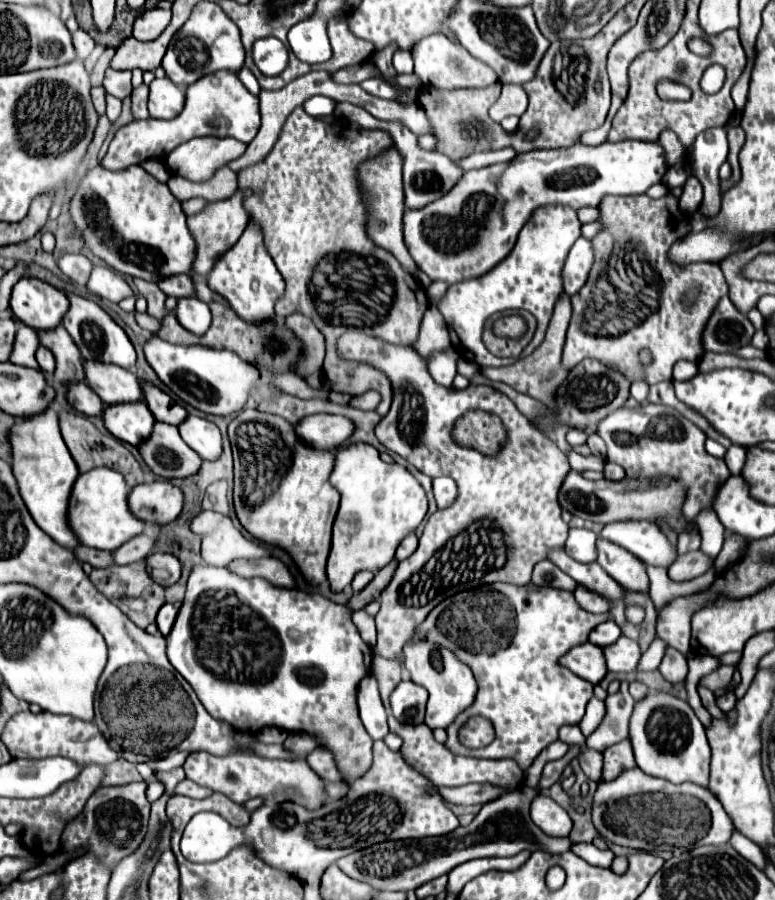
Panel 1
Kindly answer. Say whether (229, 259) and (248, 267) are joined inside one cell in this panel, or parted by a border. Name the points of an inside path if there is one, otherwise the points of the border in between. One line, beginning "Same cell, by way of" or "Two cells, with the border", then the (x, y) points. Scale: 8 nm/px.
Same cell, by way of (242, 259)

